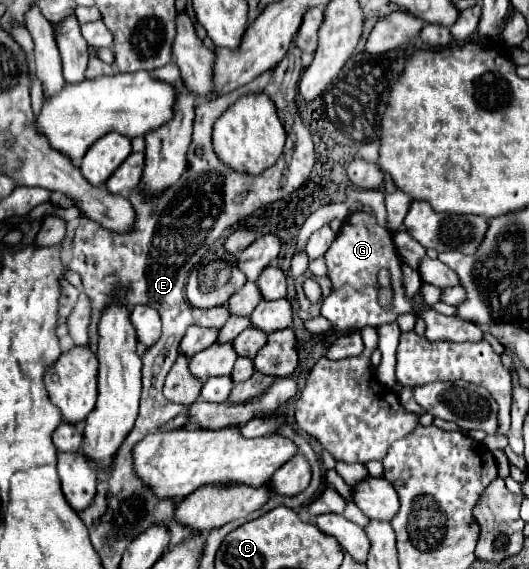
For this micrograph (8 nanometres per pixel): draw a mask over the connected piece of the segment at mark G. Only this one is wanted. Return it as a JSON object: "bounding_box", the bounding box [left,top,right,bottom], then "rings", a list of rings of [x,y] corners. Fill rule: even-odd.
{"bounding_box":[322,212,430,332],"rings":[[[354,212],[350,214],[336,240],[326,252],[326,264],[328,264],[328,278],[332,282],[332,292],[322,300],[322,316],[328,318],[338,332],[346,330],[360,330],[364,326],[382,326],[396,322],[396,316],[392,314],[414,314],[418,316],[420,310],[430,310],[418,292],[414,300],[408,300],[404,294],[402,284],[402,260],[398,256],[398,248],[392,240],[392,234],[376,224],[376,218],[366,212]],[[380,268],[388,268],[392,272],[392,286],[394,286],[394,302],[392,312],[386,312],[378,306],[378,284],[376,274]]]}

